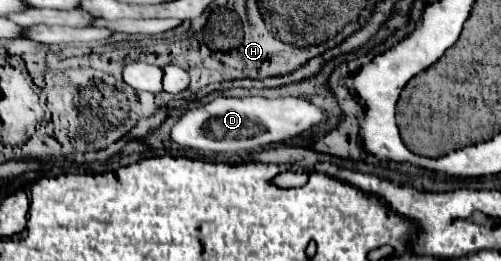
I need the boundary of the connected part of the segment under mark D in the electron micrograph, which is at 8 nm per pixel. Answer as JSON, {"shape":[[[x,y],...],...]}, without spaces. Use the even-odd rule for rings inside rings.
{"shape":[[[216,97],[204,107],[188,109],[172,127],[170,139],[182,147],[192,147],[198,151],[214,151],[214,153],[244,153],[256,151],[256,147],[266,147],[272,143],[284,143],[300,135],[300,131],[308,131],[308,127],[316,125],[324,113],[312,103],[300,97],[282,97],[282,99],[266,99],[266,97]]]}

